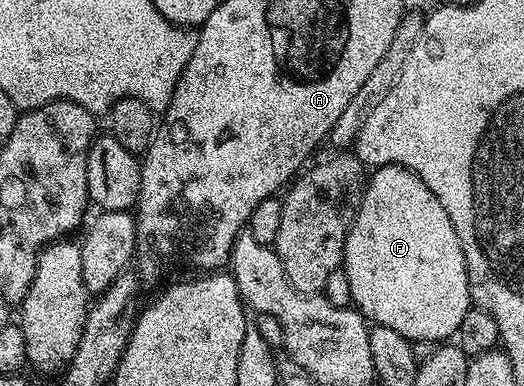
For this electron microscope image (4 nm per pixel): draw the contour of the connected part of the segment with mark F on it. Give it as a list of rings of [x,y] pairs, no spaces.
[[[404,164],[379,166],[368,175],[361,206],[345,241],[343,269],[350,281],[352,305],[370,323],[395,328],[412,343],[431,340],[441,344],[452,339],[471,305],[467,264],[459,236],[455,236],[455,224],[451,224],[451,216],[447,216],[447,208],[439,204],[435,192]]]

